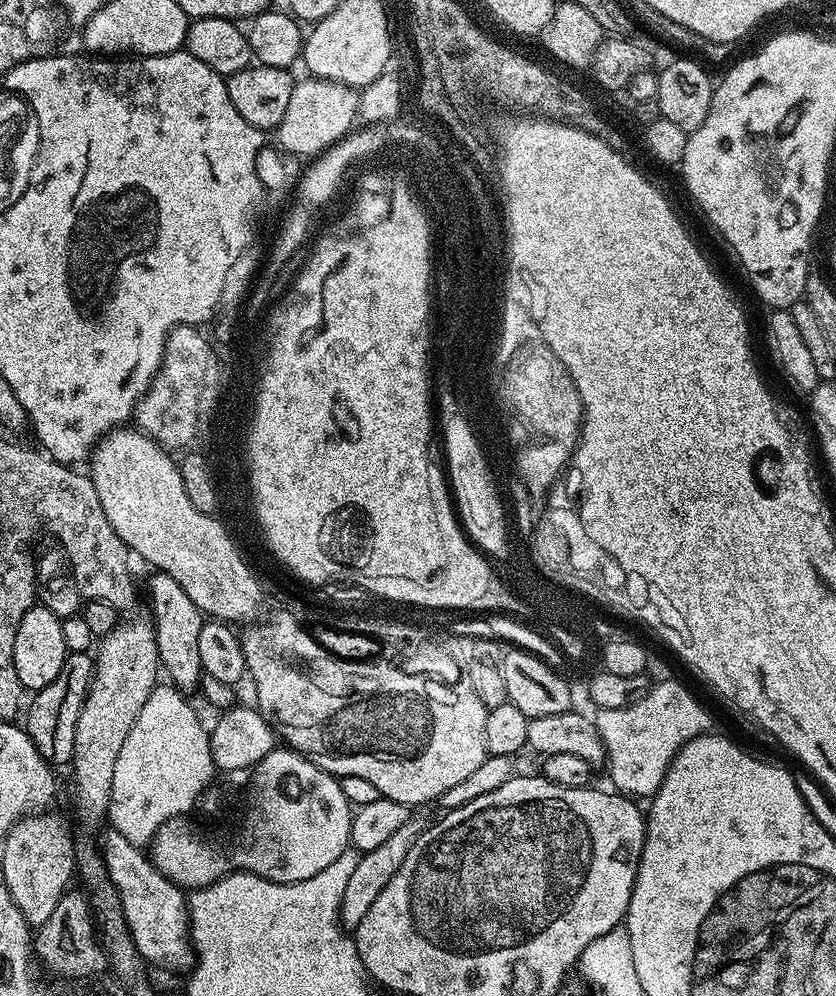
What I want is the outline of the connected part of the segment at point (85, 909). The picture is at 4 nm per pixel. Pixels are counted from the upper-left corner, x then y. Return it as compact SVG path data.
M65 891L58 906L54 906L54 914L50 914L50 918L35 929L34 955L45 969L48 967L56 976L65 976L68 980L88 980L109 967L108 953L98 935L98 928L96 932L97 921L87 895L80 893L79 896L72 891Z

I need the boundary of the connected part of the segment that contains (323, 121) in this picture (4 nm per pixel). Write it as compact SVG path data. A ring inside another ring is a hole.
M307 77L308 80L297 81L291 90L286 113L276 126L277 145L286 152L292 152L299 158L312 158L323 152L353 131L352 123L356 112L361 111L359 93L345 84L332 80L319 80Z

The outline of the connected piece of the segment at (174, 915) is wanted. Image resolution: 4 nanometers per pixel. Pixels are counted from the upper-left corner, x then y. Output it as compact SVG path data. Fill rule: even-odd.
M108 830L104 836L104 848L102 855L106 870L109 874L109 880L117 888L118 897L121 898L122 904L122 922L129 930L129 936L133 939L134 944L141 959L144 962L153 964L156 968L165 968L168 972L187 973L194 963L194 953L192 951L192 938L190 935L190 921L188 919L188 901L185 893L179 884L169 880L164 873L156 869L147 855L144 856L137 845L131 844L121 832Z

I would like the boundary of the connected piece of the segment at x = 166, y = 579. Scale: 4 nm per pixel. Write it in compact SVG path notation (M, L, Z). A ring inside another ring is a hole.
M153 571L148 580L148 588L152 591L152 616L150 623L155 628L157 654L163 671L168 671L167 679L185 694L195 693L199 689L204 676L202 658L198 658L198 633L202 631L205 615L194 602L190 602L186 590L170 578L170 574Z

